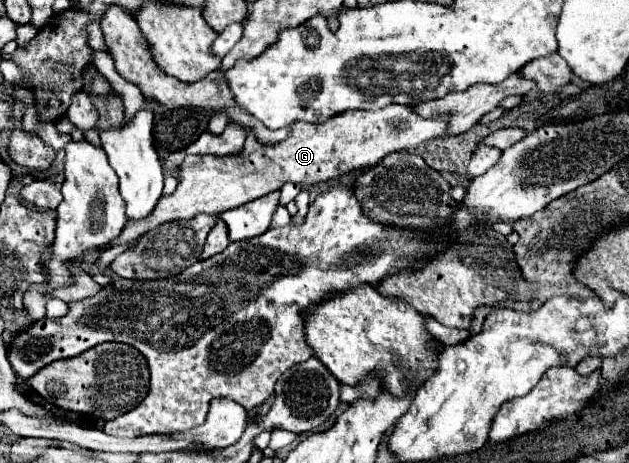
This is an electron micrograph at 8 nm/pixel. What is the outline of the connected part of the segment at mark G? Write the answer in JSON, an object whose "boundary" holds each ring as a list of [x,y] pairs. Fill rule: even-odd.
{"boundary":[[[392,104],[378,112],[352,110],[340,116],[330,116],[324,124],[308,124],[304,120],[298,120],[296,124],[290,124],[288,138],[280,144],[260,144],[260,140],[256,140],[256,134],[250,132],[246,136],[242,152],[238,154],[186,156],[182,166],[178,168],[180,182],[174,194],[162,196],[152,210],[152,216],[136,220],[136,224],[126,224],[120,236],[112,242],[112,246],[134,242],[142,234],[164,222],[174,222],[182,218],[188,220],[196,214],[218,216],[230,208],[238,208],[250,200],[280,190],[286,182],[320,184],[332,178],[340,178],[348,172],[370,168],[390,152],[416,148],[422,142],[446,136],[450,118],[452,114],[420,118],[414,106]]]}

